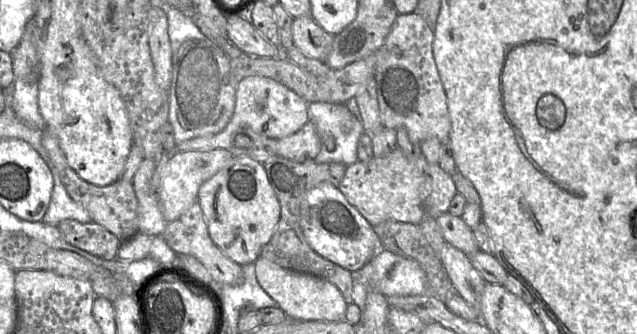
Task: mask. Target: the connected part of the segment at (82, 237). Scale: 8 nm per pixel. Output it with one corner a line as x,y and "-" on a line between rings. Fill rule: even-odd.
65,219
54,227
66,243
104,260
117,258
120,240
97,223
81,223
73,219

